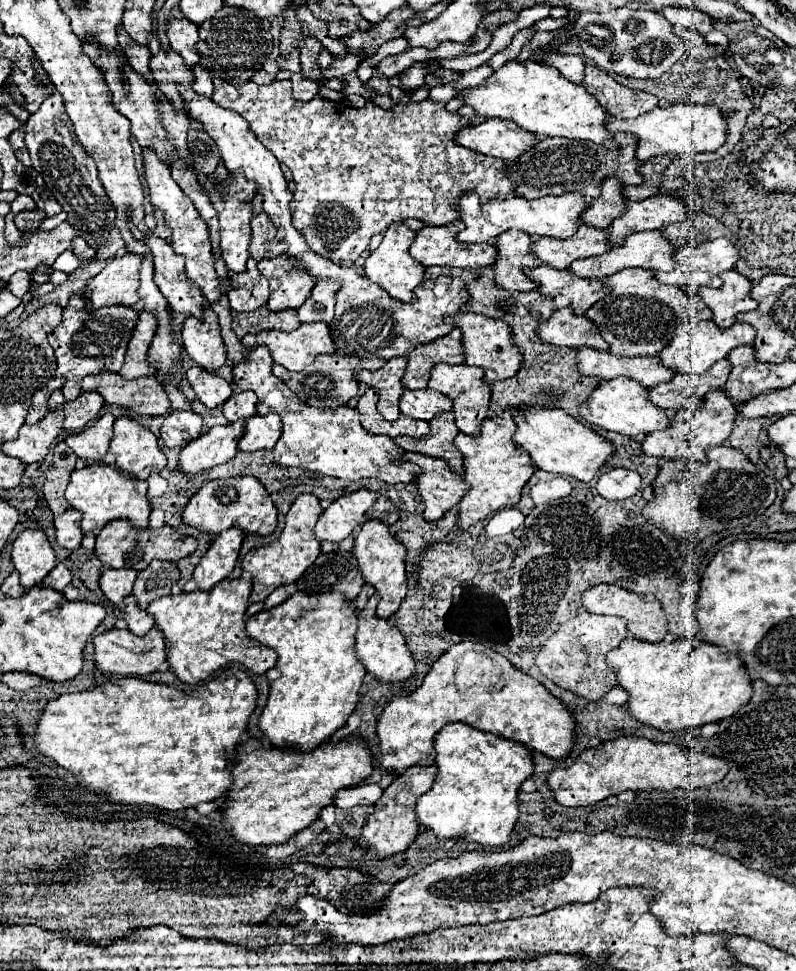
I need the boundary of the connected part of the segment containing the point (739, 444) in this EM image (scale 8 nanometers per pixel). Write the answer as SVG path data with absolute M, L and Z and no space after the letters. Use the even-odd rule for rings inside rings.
M736 418L732 434L724 444L730 444L732 448L742 450L748 456L748 460L752 464L756 464L758 462L758 448L760 448L758 434L760 434L762 426L764 426L762 418L758 418L756 422L750 422L750 426L748 426L748 418Z

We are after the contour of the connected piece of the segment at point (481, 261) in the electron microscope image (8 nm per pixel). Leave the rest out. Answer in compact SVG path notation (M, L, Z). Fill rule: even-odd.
M460 220L446 224L446 226L428 226L424 224L422 230L416 232L416 238L410 246L410 254L422 266L456 266L456 268L482 268L490 266L496 260L496 248L492 244L460 244L456 242L456 234L464 228Z

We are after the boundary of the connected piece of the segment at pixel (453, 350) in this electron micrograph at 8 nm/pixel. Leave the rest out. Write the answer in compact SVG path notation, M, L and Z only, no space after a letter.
M454 328L450 334L430 342L430 344L420 344L408 354L408 368L402 378L402 386L410 390L420 390L426 388L428 384L428 374L430 368L446 362L446 364L460 364L464 360L462 356L462 346L460 346L460 328Z

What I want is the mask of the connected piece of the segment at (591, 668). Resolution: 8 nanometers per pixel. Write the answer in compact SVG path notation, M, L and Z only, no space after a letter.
M582 612L576 618L564 622L554 632L536 656L536 666L560 688L566 688L582 698L600 700L608 690L616 686L616 676L606 664L606 654L626 638L626 622L618 616Z

